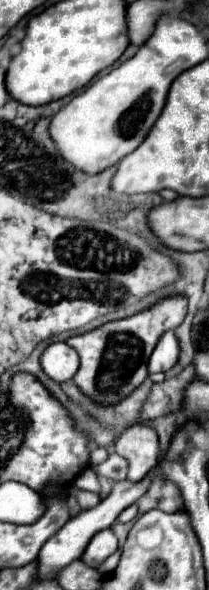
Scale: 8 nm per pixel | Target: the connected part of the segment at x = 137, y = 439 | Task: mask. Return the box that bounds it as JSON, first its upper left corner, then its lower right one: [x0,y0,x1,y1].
[114,422,160,478]

